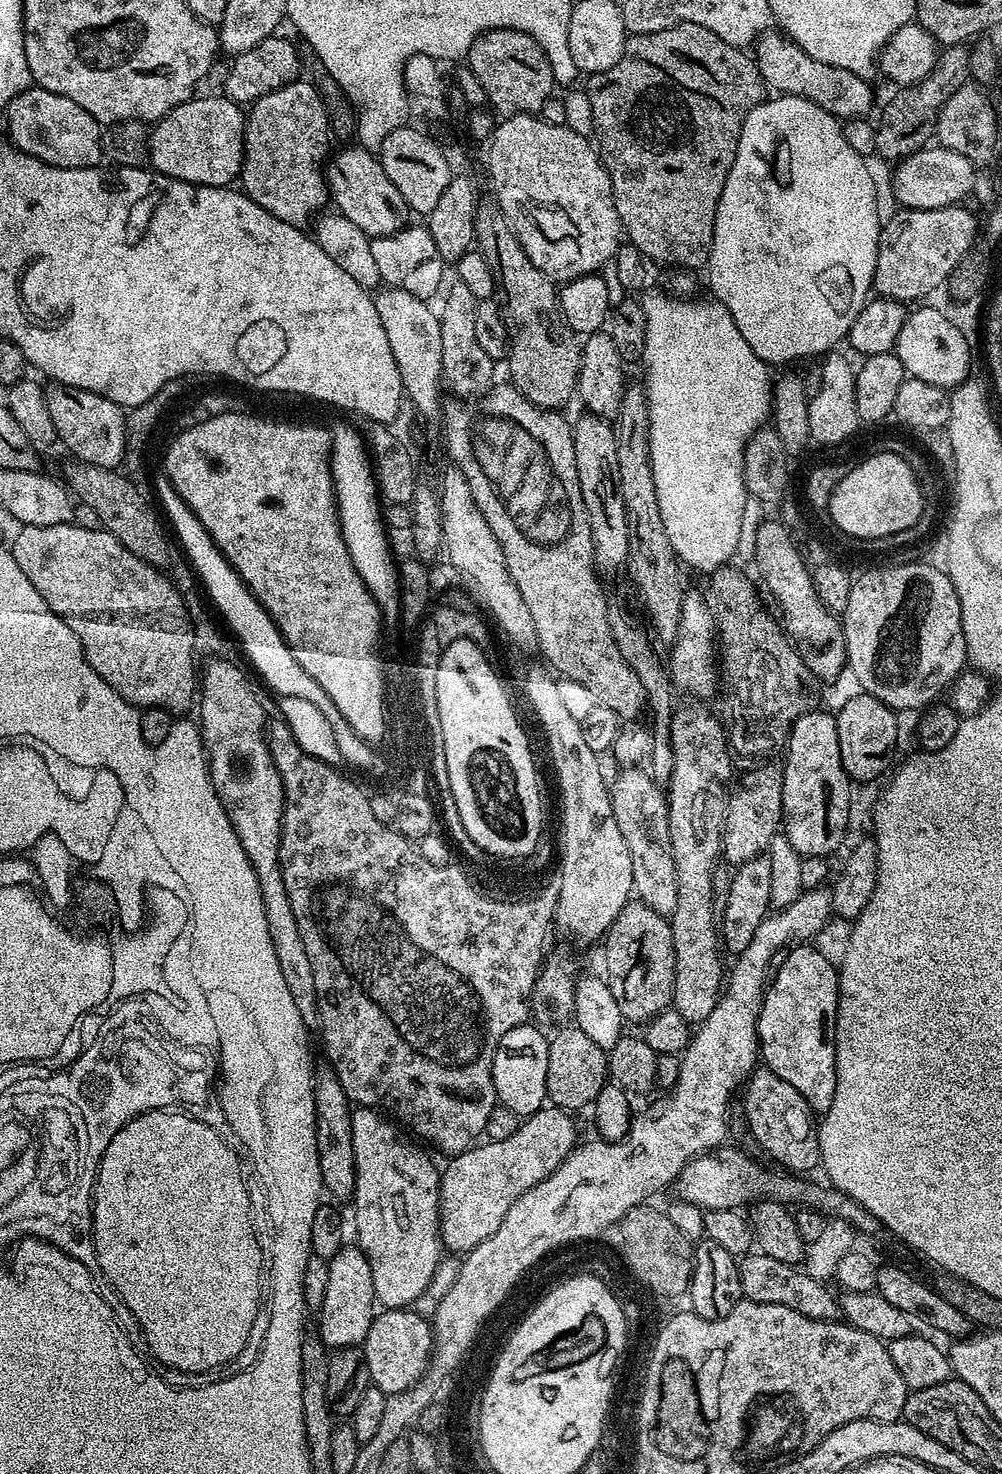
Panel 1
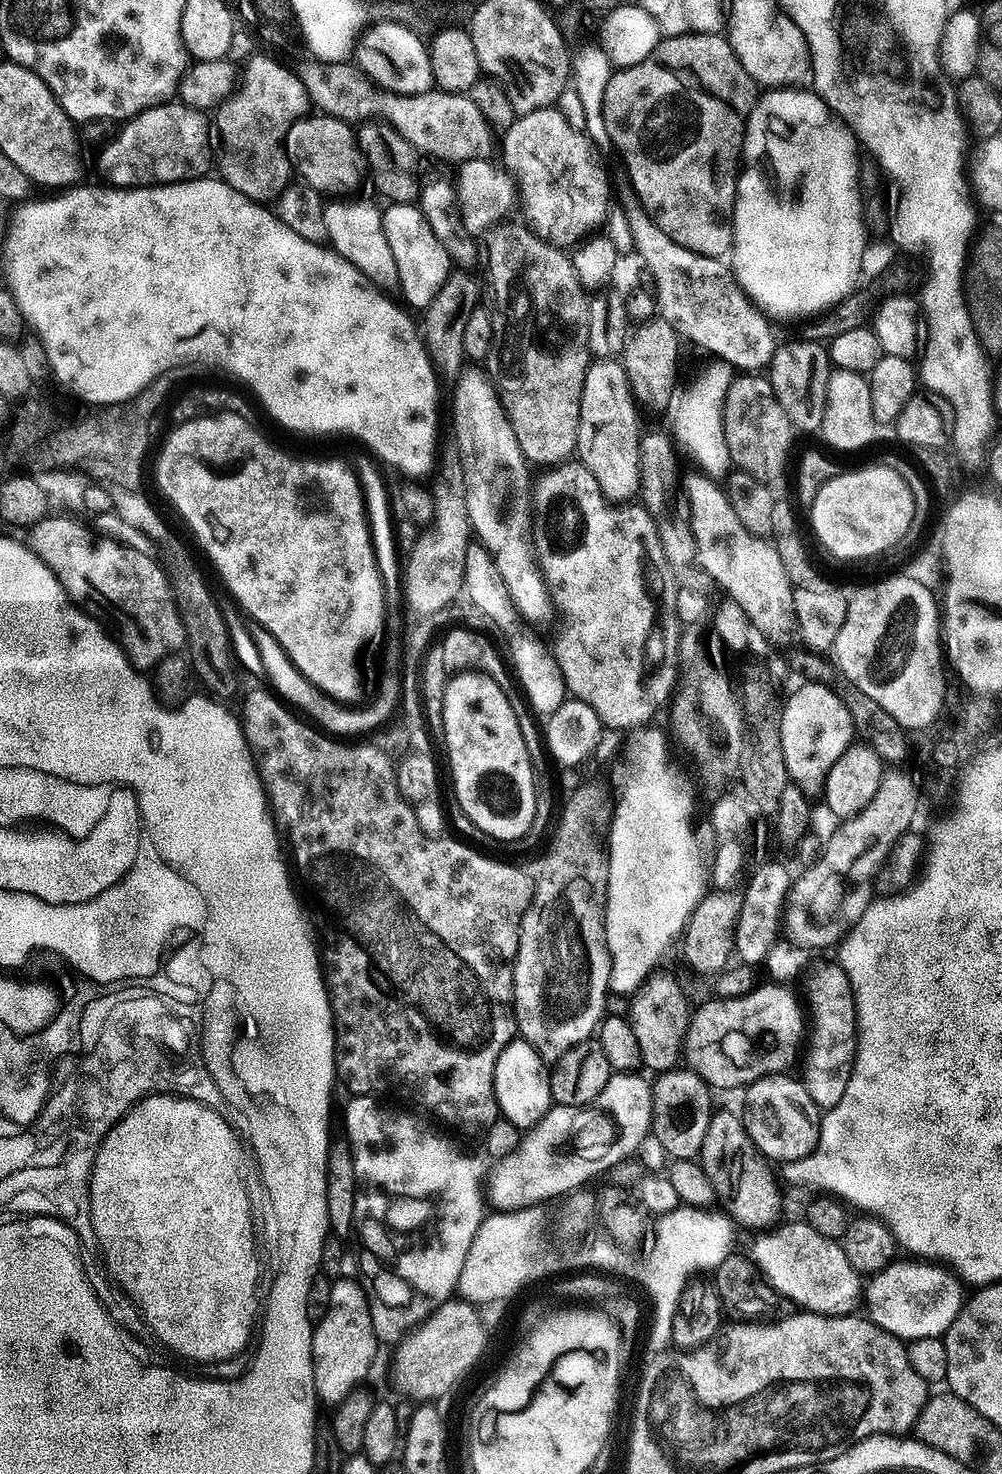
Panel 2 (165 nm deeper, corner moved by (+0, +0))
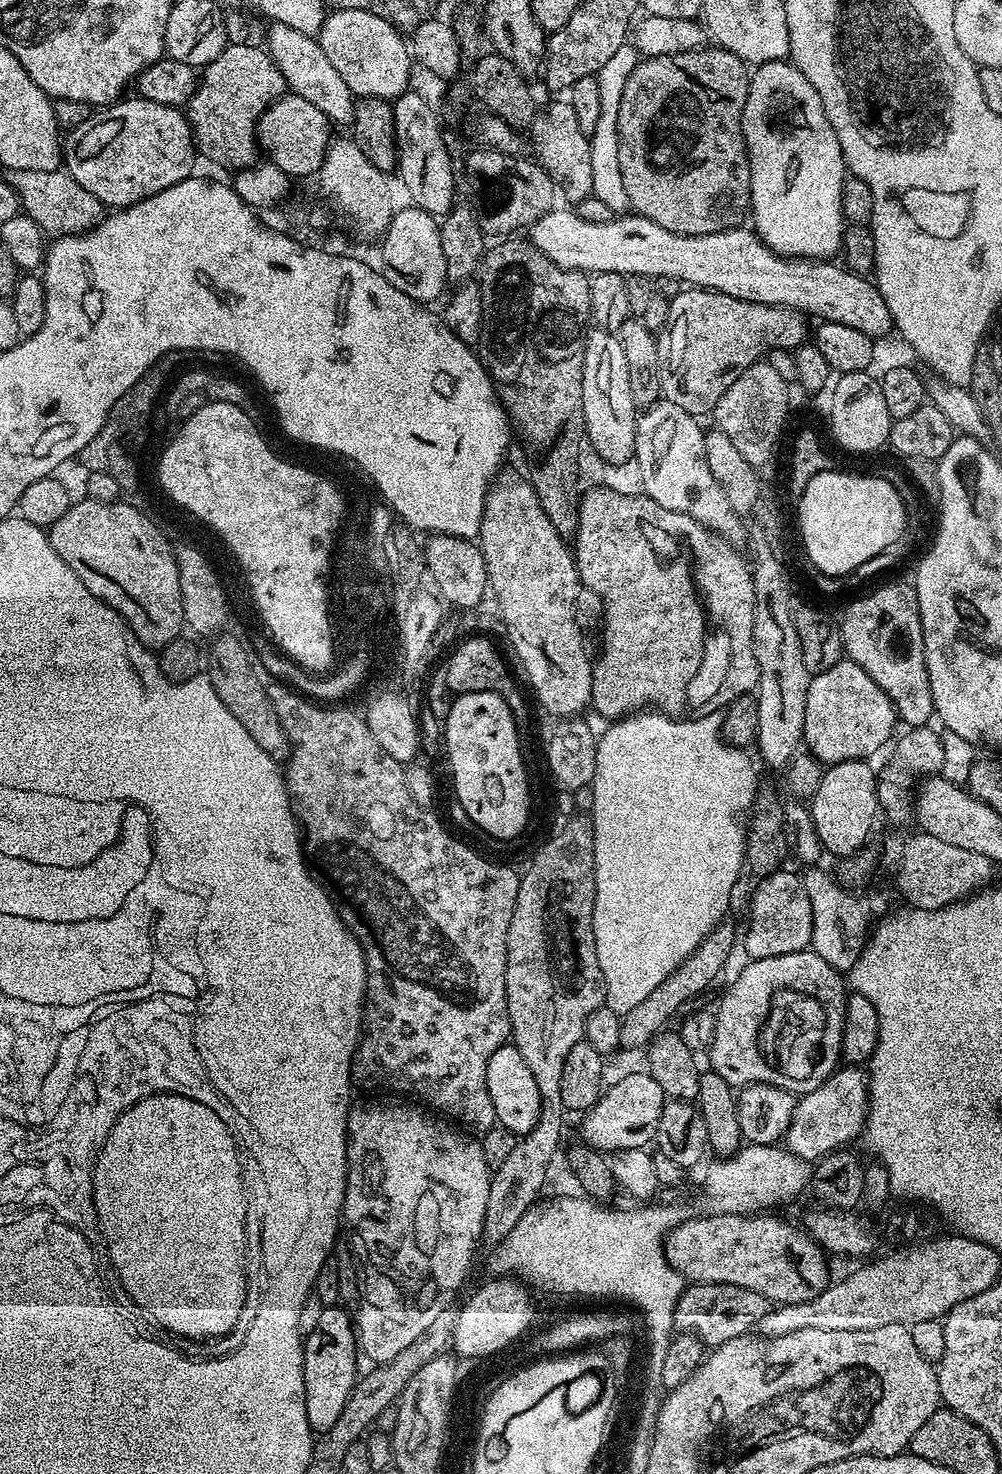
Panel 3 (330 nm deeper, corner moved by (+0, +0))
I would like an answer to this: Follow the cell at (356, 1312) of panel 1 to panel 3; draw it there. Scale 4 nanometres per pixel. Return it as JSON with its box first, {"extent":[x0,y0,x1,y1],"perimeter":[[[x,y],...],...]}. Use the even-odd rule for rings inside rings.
{"extent":[304,1306,358,1434],"perimeter":[[[325,1306],[322,1310],[321,1322],[317,1331],[304,1340],[304,1381],[306,1382],[306,1414],[313,1433],[323,1434],[338,1422],[338,1414],[344,1412],[346,1402],[358,1379],[356,1372],[356,1356],[358,1357],[358,1337],[354,1327],[353,1317],[347,1316],[345,1309],[340,1306]]]}

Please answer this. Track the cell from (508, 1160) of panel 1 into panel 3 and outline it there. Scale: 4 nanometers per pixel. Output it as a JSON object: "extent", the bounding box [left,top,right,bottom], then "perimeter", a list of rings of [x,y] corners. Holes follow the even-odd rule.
{"extent":[580,1071,665,1154],"perimeter":[[[647,1071],[632,1072],[622,1077],[617,1084],[609,1083],[598,1103],[583,1113],[581,1120],[584,1121],[580,1124],[583,1143],[604,1154],[631,1148],[647,1149],[655,1141],[658,1118],[662,1118],[665,1103],[662,1086],[658,1086],[658,1082],[654,1082]]]}

